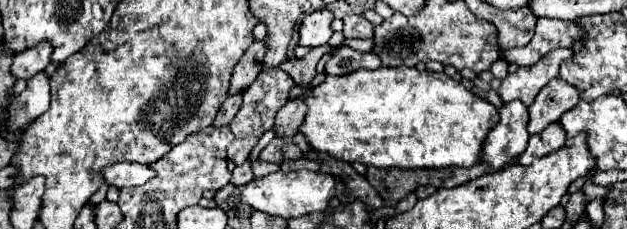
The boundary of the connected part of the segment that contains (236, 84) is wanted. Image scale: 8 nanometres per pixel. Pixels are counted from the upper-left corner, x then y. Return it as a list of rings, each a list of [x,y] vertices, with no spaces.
[[[264,40],[262,42],[254,42],[244,52],[244,56],[240,58],[240,62],[236,64],[234,74],[230,78],[230,88],[228,88],[230,96],[242,92],[244,88],[248,88],[256,80],[256,76],[262,70],[262,58],[264,58]]]

